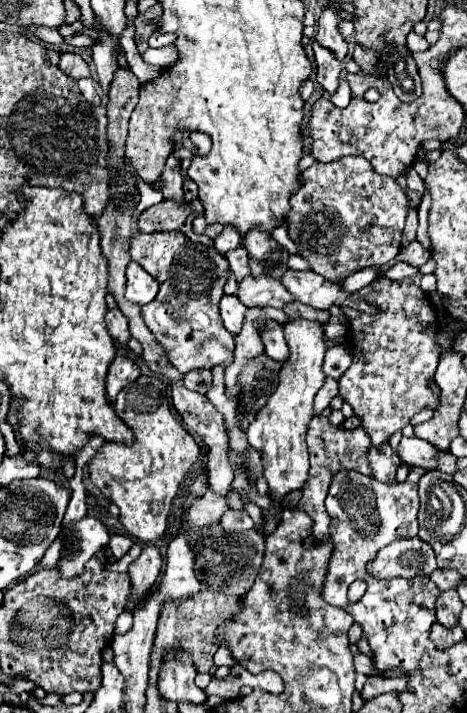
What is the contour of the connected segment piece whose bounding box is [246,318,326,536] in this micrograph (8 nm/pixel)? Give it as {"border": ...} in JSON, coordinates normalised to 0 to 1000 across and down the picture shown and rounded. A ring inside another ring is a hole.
{"border":[[[630,446],[608,454],[608,471],[612,482],[621,488],[621,499],[608,508],[600,519],[600,536],[591,550],[574,558],[570,569],[552,578],[552,586],[535,595],[527,603],[531,620],[561,634],[561,651],[565,651],[565,670],[574,673],[574,690],[587,698],[591,710],[582,718],[565,718],[570,738],[565,749],[582,749],[595,738],[595,724],[604,712],[604,698],[621,687],[638,687],[651,682],[664,659],[660,648],[660,626],[655,626],[655,600],[660,592],[668,589],[668,564],[677,550],[690,544],[698,527],[690,522],[690,505],[698,494],[698,480],[694,480],[694,454],[677,449],[651,449],[651,446]]]}

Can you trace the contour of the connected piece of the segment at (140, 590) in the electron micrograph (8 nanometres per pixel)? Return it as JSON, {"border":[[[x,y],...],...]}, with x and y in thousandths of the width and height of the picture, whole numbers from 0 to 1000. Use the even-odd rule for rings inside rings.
{"border":[[[308,766],[304,777],[291,788],[278,791],[278,811],[283,811],[283,830],[291,833],[296,844],[308,839],[308,833],[330,822],[334,811],[347,799],[347,777],[334,766]]]}

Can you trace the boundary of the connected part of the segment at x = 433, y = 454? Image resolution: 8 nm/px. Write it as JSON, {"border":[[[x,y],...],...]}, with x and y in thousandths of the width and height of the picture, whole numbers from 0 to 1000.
{"border":[[[891,612],[861,614],[861,620],[852,626],[852,640],[865,651],[899,654],[912,659],[921,659],[929,654],[929,648],[938,648],[938,637],[942,637],[942,631],[934,626],[921,626],[916,620],[904,620]]]}

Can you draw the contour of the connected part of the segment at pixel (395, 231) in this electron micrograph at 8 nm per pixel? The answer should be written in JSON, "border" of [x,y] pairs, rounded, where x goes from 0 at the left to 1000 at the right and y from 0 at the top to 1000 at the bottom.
{"border":[[[741,219],[707,230],[668,230],[642,247],[642,261],[621,278],[617,300],[617,328],[638,345],[642,359],[664,370],[664,376],[707,396],[737,396],[741,387],[784,376],[831,370],[857,353],[857,331],[874,303],[874,278],[865,275],[857,258],[835,250],[805,244],[784,222]]]}

